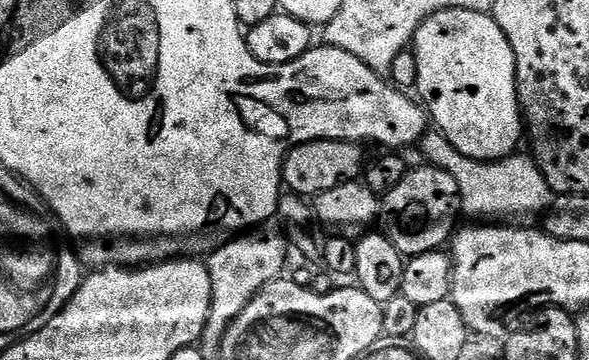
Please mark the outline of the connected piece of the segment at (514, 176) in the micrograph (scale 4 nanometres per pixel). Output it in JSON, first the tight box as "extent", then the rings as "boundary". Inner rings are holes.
{"extent":[421,132,549,220],"boundary":[[[428,132],[421,139],[423,154],[428,163],[438,170],[449,172],[459,185],[459,201],[464,215],[472,214],[475,220],[511,220],[514,214],[535,214],[549,206],[547,182],[539,167],[530,157],[512,156],[499,162],[478,162],[466,158],[441,133]],[[499,217],[499,218],[495,218]]]}

